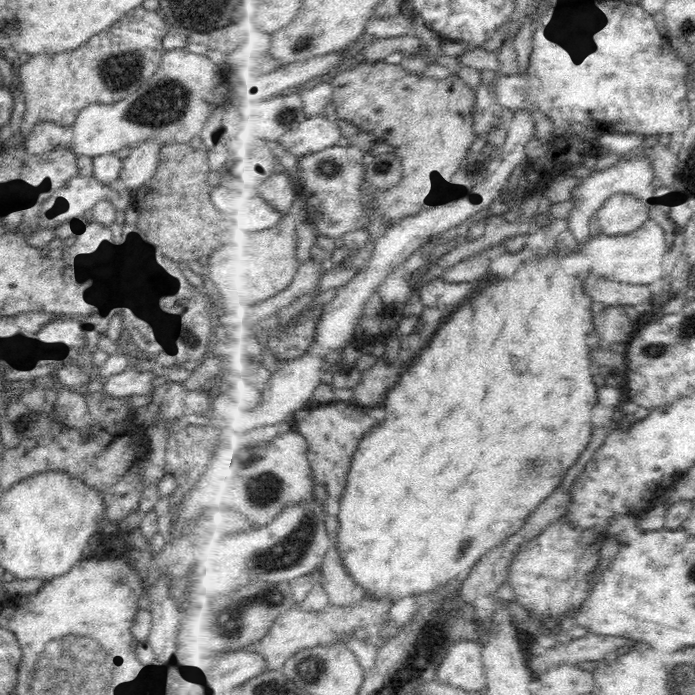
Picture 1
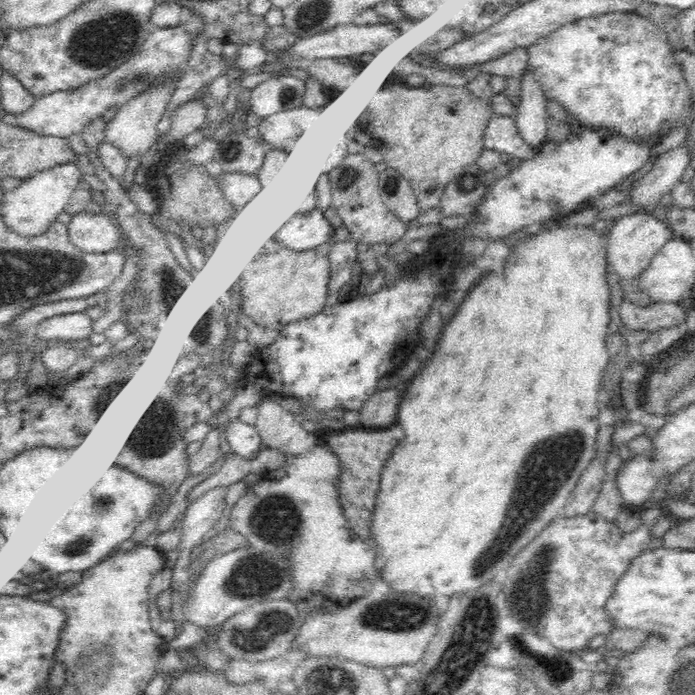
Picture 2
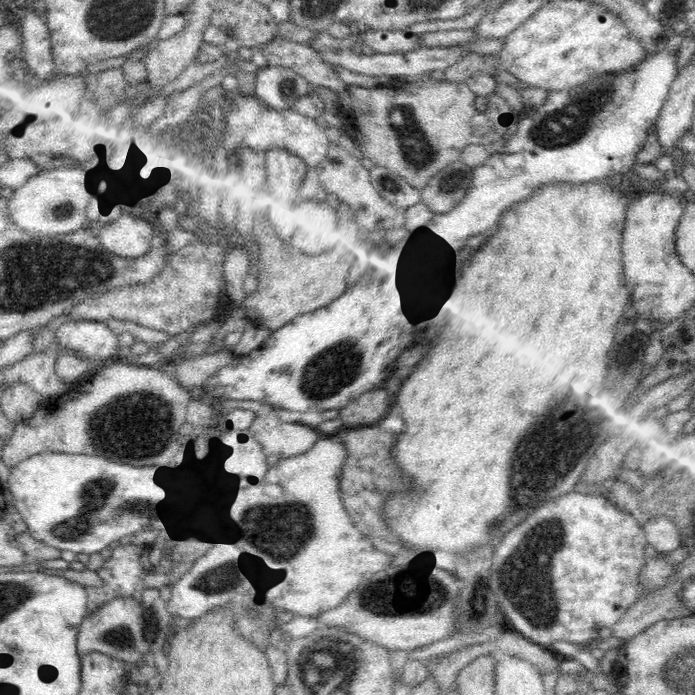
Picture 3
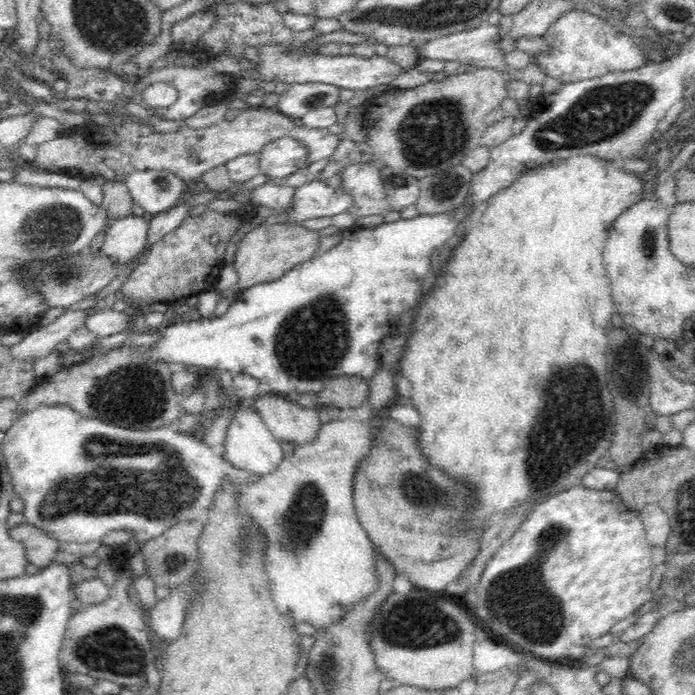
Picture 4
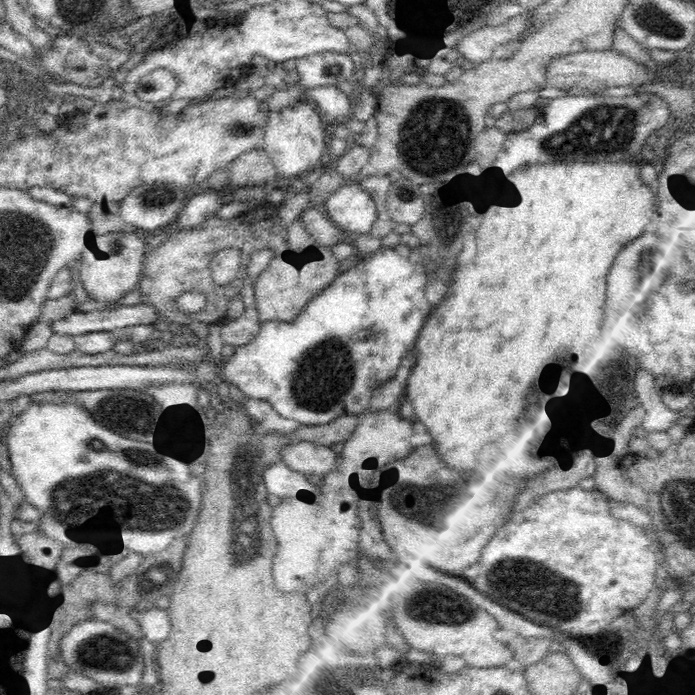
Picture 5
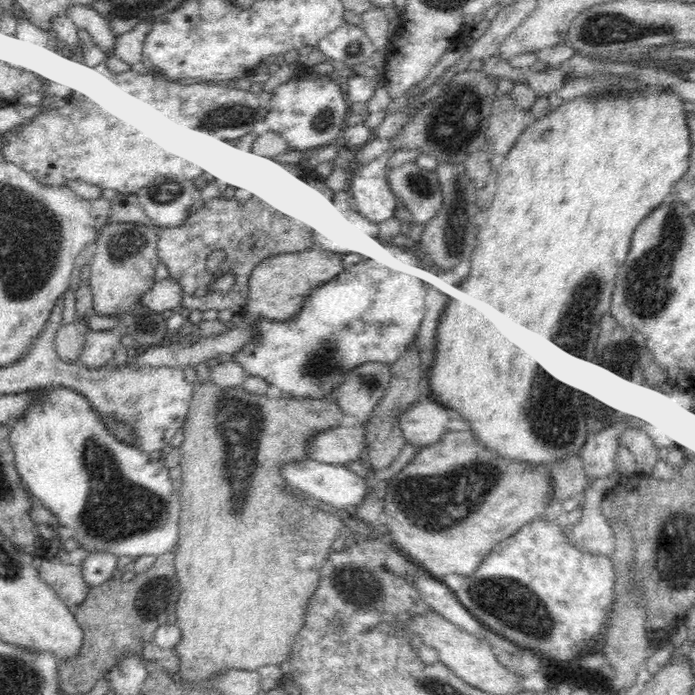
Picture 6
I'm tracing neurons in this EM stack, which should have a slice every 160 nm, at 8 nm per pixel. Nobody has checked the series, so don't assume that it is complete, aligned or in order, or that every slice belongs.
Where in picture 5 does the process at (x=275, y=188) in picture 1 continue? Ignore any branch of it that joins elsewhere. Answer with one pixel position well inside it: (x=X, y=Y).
(x=296, y=139)

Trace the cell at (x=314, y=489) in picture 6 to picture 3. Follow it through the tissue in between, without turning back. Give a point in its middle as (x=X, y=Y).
(x=242, y=464)

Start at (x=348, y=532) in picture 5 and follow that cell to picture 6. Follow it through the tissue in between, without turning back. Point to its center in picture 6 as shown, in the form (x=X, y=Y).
(x=428, y=423)

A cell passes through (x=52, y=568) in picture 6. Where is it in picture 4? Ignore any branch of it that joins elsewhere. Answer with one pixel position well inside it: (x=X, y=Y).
(x=40, y=548)

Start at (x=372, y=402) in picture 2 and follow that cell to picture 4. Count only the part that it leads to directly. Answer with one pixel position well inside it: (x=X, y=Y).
(x=342, y=393)

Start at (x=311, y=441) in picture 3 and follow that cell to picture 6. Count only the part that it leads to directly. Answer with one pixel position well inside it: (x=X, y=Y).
(x=340, y=446)

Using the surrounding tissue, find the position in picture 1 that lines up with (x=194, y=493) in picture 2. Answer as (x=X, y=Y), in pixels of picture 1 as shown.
(x=179, y=485)

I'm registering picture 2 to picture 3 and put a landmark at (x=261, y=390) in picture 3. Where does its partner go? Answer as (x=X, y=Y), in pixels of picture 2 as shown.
(x=271, y=386)

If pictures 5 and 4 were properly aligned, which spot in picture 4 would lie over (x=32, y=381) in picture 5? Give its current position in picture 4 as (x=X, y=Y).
(x=45, y=367)

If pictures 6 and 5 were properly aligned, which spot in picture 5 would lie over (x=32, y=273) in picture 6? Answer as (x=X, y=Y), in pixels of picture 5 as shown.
(x=19, y=279)

